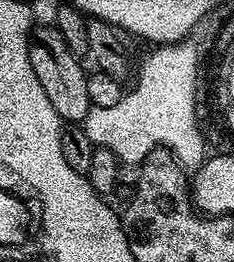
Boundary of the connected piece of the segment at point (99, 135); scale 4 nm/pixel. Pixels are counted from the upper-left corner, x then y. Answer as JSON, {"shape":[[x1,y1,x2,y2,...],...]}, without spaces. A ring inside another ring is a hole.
{"shape":[[191,42,156,47,140,68,138,65,134,80,135,89,124,91,117,106,93,106,89,110,81,125,89,142,95,147,108,147,124,165,142,165,156,150,166,150,184,169,202,168,208,152,195,109,199,100,198,50]]}

